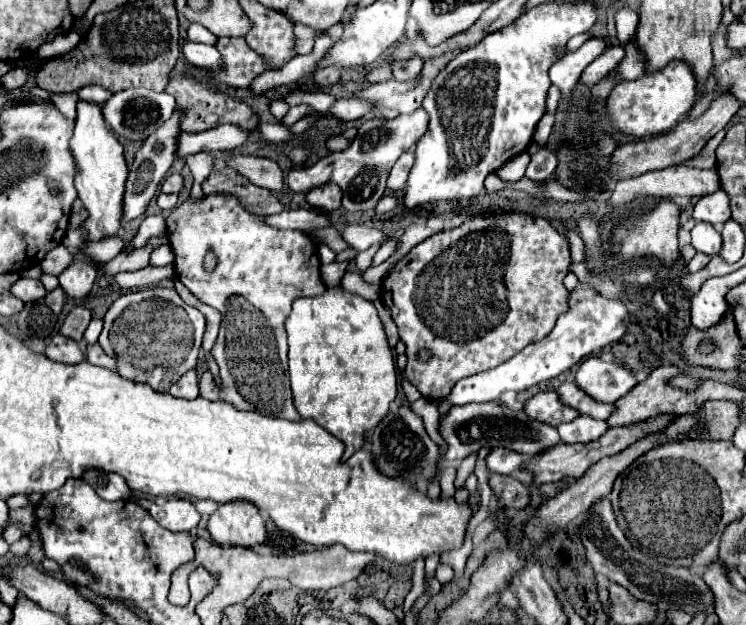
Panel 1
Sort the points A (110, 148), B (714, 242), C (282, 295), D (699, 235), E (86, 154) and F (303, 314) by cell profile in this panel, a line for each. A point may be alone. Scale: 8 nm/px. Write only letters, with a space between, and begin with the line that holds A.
A E
B D
C
F

